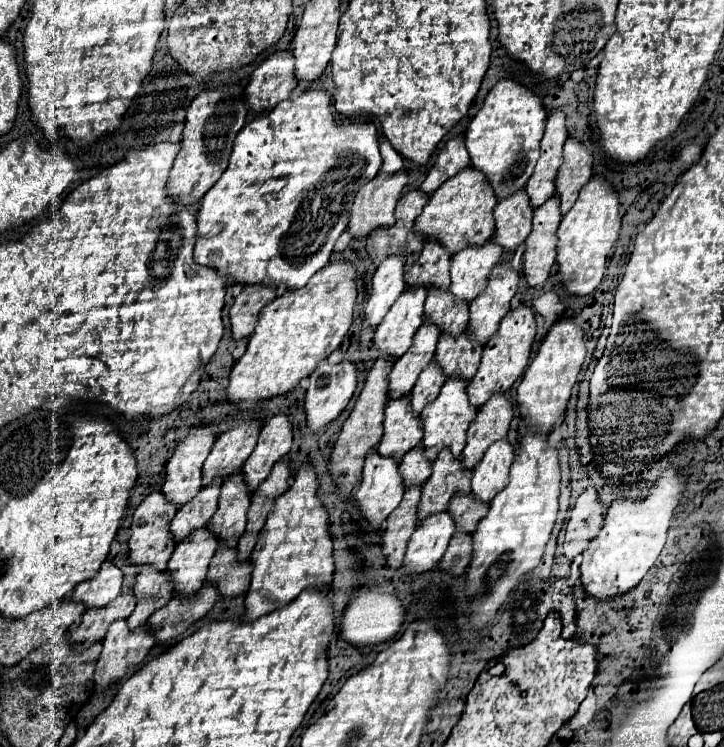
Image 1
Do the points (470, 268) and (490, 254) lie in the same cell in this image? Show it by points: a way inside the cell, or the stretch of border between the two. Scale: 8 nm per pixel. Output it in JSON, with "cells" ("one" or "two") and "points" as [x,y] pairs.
{"cells":"one","points":[[474,263]]}

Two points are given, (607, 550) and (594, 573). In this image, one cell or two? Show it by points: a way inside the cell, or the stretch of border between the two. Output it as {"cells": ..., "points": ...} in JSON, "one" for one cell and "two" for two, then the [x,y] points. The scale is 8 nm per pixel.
{"cells":"one","points":[[604,563]]}

